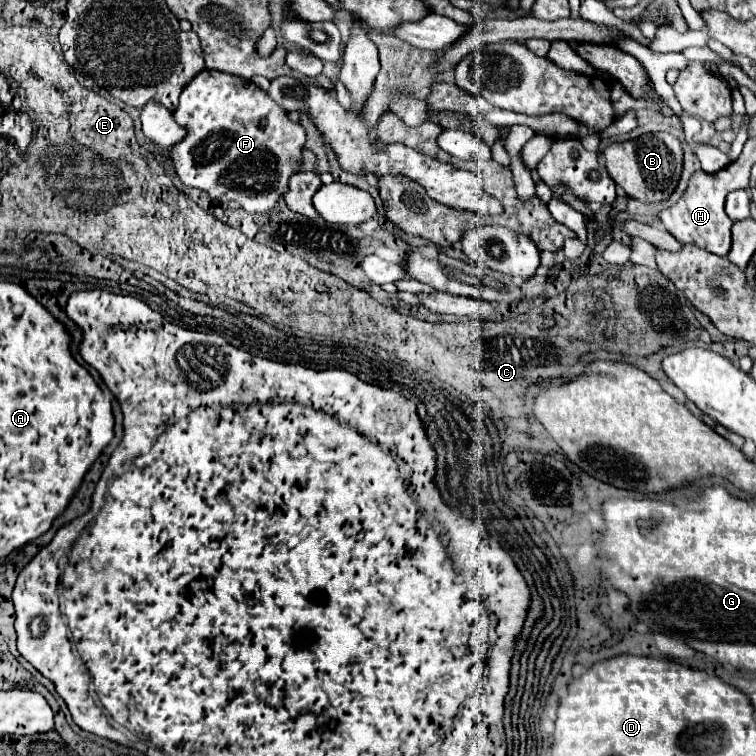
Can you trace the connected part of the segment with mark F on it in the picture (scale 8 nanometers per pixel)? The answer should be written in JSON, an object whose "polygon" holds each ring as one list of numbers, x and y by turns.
{"polygon":[[204,69,202,73,198,73,182,91,180,95,180,105,178,109,174,111,174,119,176,123,184,125,186,127,186,137,174,147,170,149,170,157,172,157,172,163,174,163,174,169,180,177,180,181,184,185,190,185,190,187,198,187,202,191,208,191,212,199,216,201,222,201,222,203,228,203,228,201,238,201,238,205,248,211,248,213,270,213,274,209,274,205,278,203,278,199,286,193,288,189,288,179,298,171,298,165,300,165,300,151,302,151,302,145,306,141,306,133,304,129,298,125,298,123,292,123,286,115,286,111,274,111,274,101,268,97,268,93,264,93,262,89,258,89,252,81,244,81,242,77,232,77,230,73,220,73,220,71,208,71]]}

